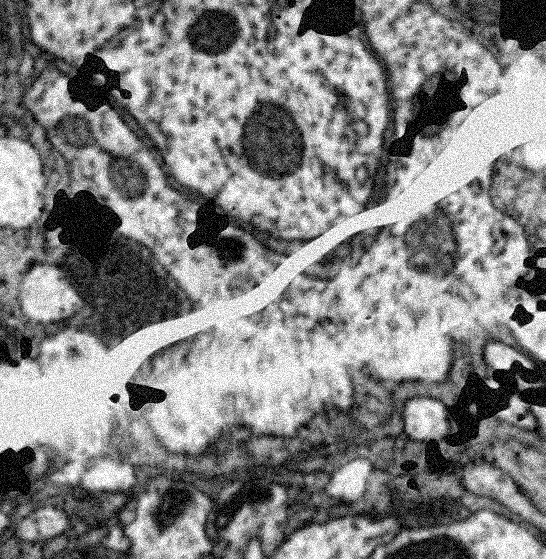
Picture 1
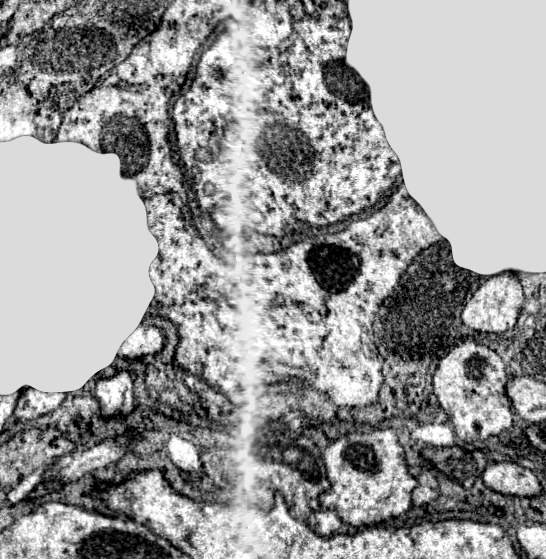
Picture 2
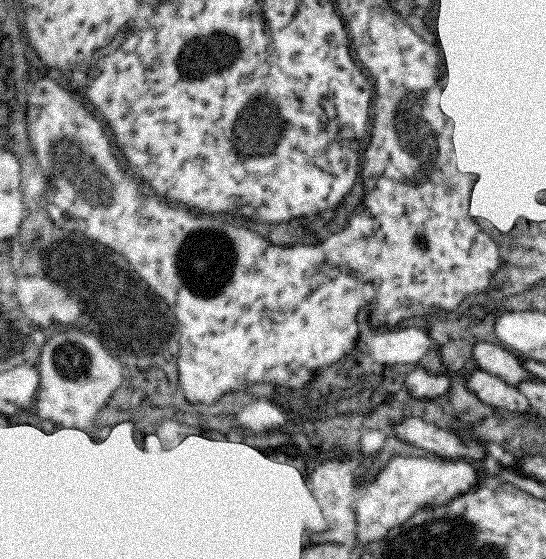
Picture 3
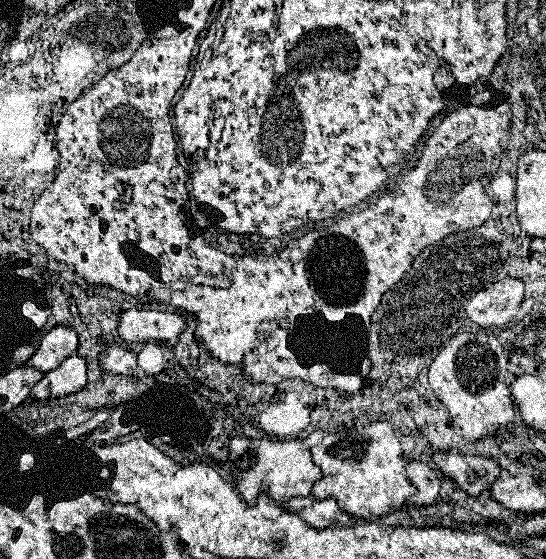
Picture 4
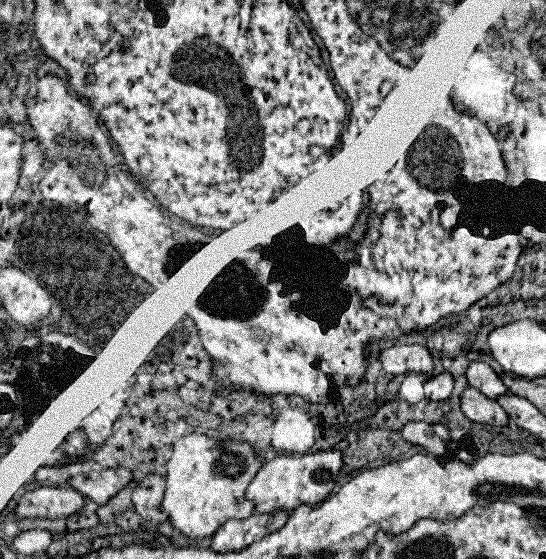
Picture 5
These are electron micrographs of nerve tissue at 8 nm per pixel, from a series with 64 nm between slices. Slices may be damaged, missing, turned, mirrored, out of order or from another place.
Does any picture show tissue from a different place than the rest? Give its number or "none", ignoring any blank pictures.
none

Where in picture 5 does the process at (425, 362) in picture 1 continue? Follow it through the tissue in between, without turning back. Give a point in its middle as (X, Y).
(398, 359)

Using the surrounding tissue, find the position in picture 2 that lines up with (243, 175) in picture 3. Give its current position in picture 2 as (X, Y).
(295, 189)

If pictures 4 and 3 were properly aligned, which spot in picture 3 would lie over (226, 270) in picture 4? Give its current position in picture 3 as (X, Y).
(324, 253)

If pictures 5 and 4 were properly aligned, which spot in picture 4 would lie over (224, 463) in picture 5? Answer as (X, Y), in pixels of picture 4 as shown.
(344, 443)

